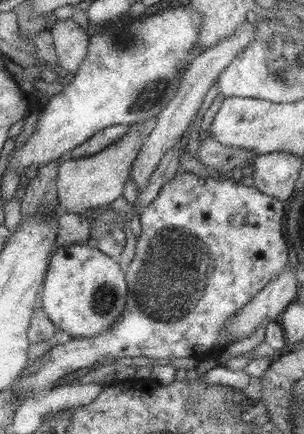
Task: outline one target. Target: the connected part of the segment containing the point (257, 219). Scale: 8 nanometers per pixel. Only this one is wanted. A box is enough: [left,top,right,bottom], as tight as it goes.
[17,173,288,397]

